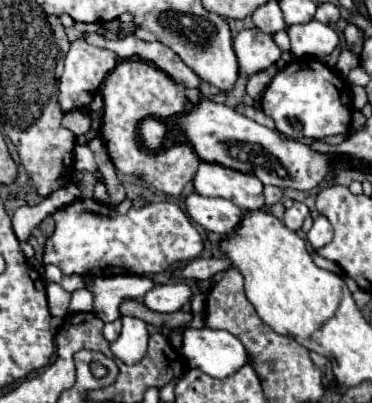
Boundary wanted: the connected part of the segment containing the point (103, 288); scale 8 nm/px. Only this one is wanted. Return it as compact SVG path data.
M119 274L111 278L95 278L89 290L95 294L95 308L93 312L99 314L103 322L113 322L119 318L119 304L125 298L145 296L157 282L149 276L135 276L135 274Z

